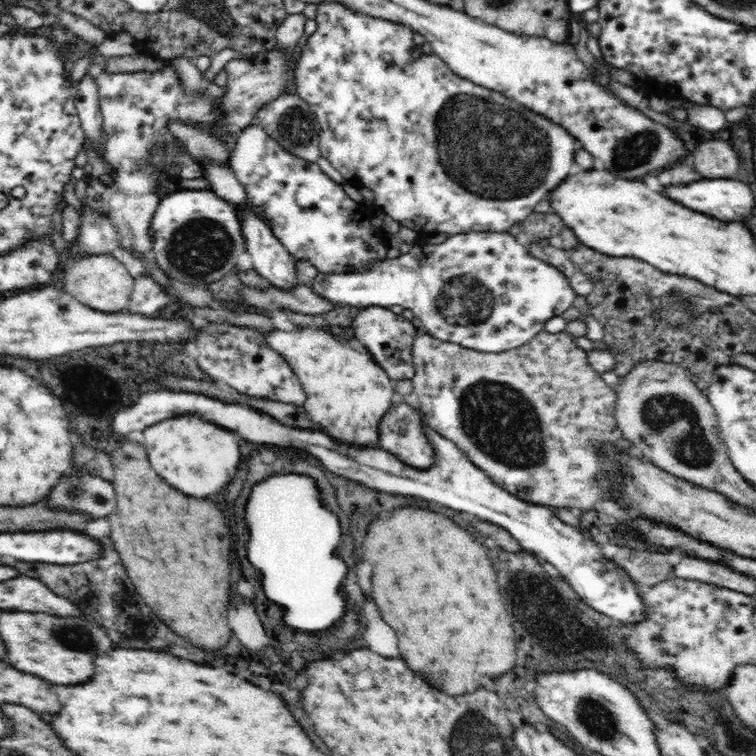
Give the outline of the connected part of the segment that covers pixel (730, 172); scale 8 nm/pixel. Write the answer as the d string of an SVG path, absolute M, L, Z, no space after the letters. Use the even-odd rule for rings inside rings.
M722 140L700 144L692 156L696 172L704 178L732 178L740 170L736 150Z

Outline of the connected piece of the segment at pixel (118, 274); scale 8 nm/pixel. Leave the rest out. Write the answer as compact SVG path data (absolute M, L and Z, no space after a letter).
M86 255L72 263L65 270L66 279L63 289L72 297L100 312L118 313L126 311L133 291L134 278L128 273L122 262L112 255Z

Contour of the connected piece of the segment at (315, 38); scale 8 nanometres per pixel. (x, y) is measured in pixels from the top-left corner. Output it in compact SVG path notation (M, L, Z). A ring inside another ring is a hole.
M320 1L316 9L316 31L311 34L306 45L300 50L300 56L296 61L295 84L298 96L308 102L315 111L317 121L321 124L320 144L321 156L326 157L330 164L338 170L344 180L352 183L357 188L366 186L374 192L375 206L382 213L392 216L395 221L410 227L417 232L426 231L431 234L446 234L451 237L455 234L467 232L506 233L507 230L523 221L534 211L536 204L547 200L552 188L556 188L568 174L570 166L574 164L574 154L578 142L563 127L556 125L540 114L534 114L533 110L525 108L522 104L505 98L502 94L473 84L457 76L436 53L424 52L422 46L417 46L412 39L412 30L408 25L388 21L383 18L374 18L367 14L358 13L339 2ZM472 186L486 186L486 190L492 188L492 206L490 196L478 194Z

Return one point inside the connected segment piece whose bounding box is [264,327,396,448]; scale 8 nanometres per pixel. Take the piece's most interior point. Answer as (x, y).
(347, 393)

